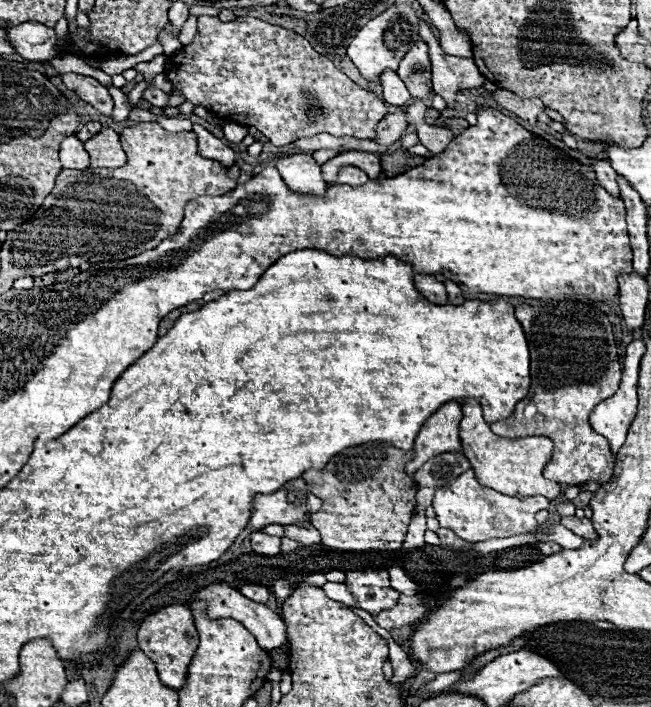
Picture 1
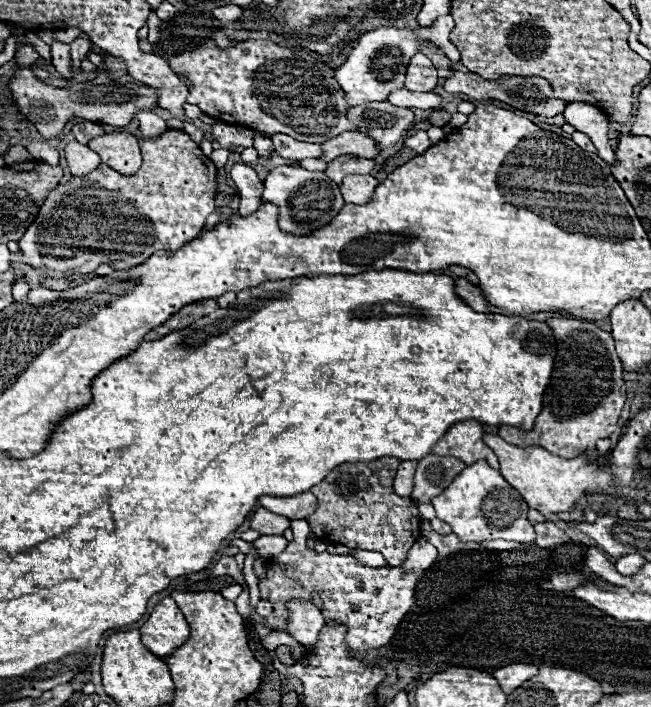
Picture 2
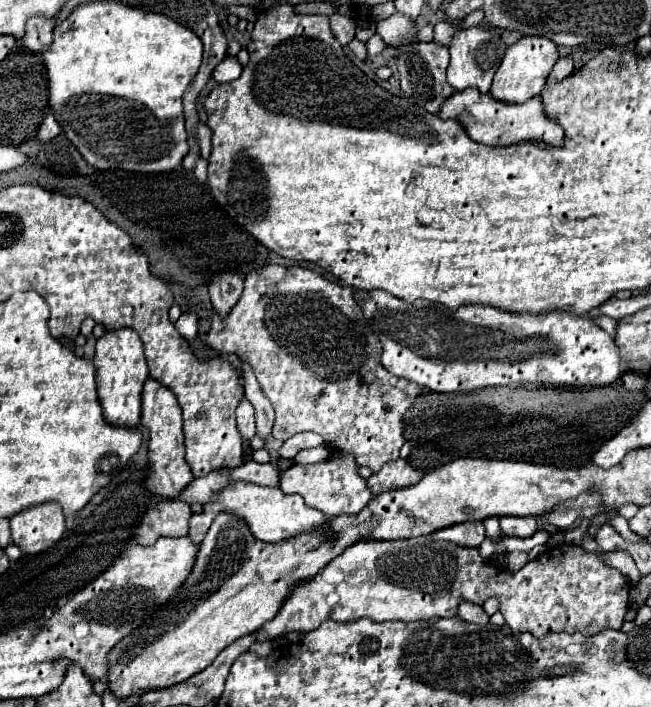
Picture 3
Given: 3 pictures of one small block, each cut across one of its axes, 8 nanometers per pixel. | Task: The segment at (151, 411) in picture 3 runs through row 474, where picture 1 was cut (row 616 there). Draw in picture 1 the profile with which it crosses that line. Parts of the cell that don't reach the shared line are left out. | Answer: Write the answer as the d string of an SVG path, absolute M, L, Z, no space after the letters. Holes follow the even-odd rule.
M166 606L166 608L158 610L156 614L148 616L140 624L138 644L140 644L140 650L148 658L152 658L152 662L156 664L156 670L158 670L162 684L170 686L172 690L180 690L186 682L188 666L190 666L192 656L194 656L196 646L198 646L198 632L194 626L192 612L186 606Z

